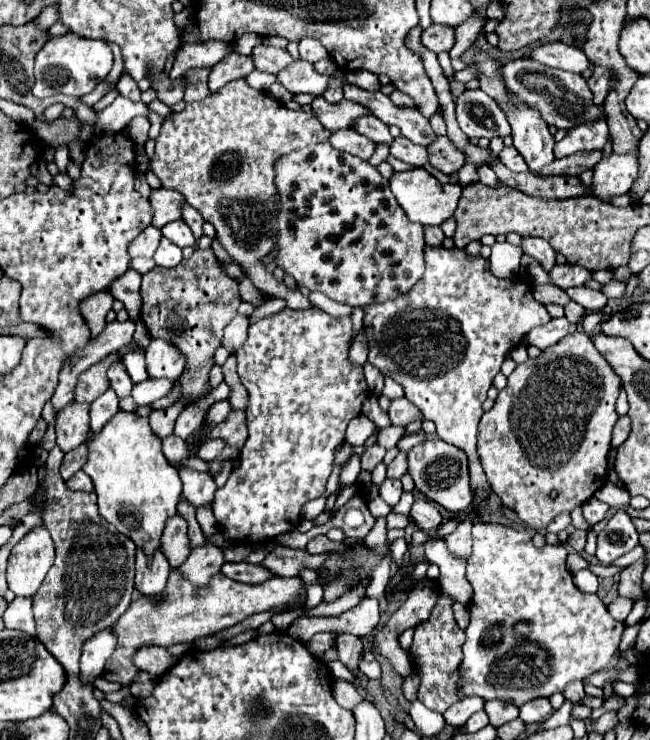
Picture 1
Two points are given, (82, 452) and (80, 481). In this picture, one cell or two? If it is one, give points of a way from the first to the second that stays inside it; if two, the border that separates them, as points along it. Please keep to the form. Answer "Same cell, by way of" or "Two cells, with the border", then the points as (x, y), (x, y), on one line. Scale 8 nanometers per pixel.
Two cells, with the border (66, 483), (67, 480), (69, 480), (69, 478), (72, 478), (79, 470), (83, 469)

